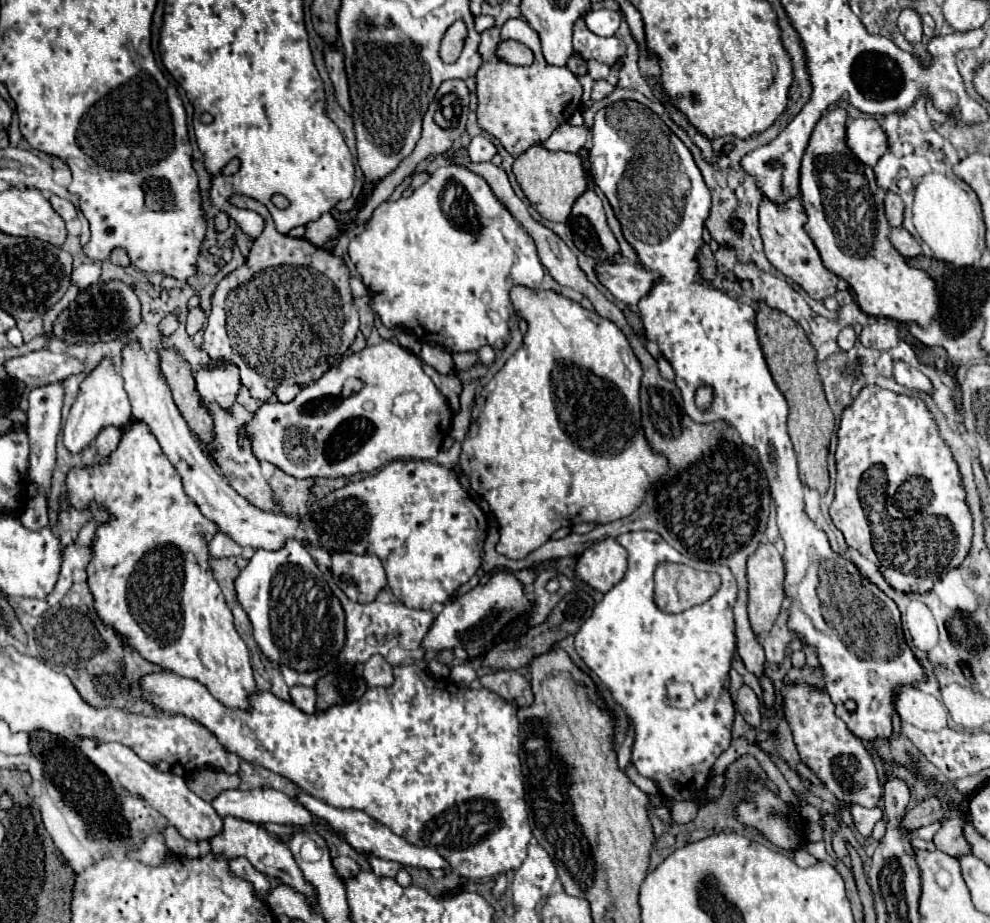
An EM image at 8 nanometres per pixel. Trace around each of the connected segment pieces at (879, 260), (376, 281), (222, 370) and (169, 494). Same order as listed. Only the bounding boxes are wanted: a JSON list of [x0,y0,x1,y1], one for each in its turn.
[[799,108,939,328],[349,164,545,352],[195,360,241,412],[67,420,255,708]]

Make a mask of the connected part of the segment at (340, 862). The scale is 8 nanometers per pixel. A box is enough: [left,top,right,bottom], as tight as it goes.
[333,856,359,878]

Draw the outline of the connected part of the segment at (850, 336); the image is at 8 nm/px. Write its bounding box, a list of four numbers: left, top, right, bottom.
[837,326,855,350]

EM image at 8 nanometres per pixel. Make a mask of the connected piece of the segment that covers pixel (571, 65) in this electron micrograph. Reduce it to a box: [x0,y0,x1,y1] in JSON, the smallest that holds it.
[567,54,587,76]

